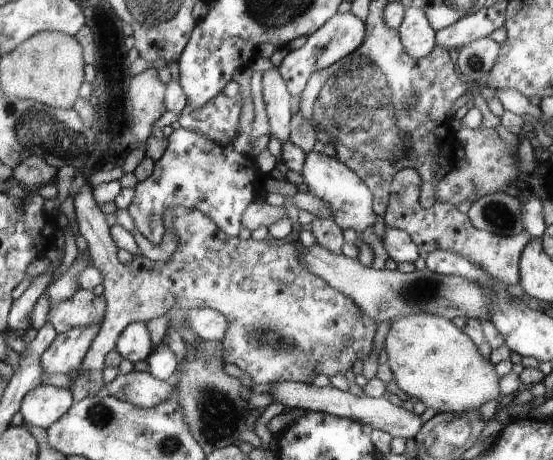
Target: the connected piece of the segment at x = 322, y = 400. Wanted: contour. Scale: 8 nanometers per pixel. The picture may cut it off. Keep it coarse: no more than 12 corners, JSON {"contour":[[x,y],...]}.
{"contour":[[275,383],[274,403],[357,419],[414,439],[419,416],[394,400],[336,387]]}

